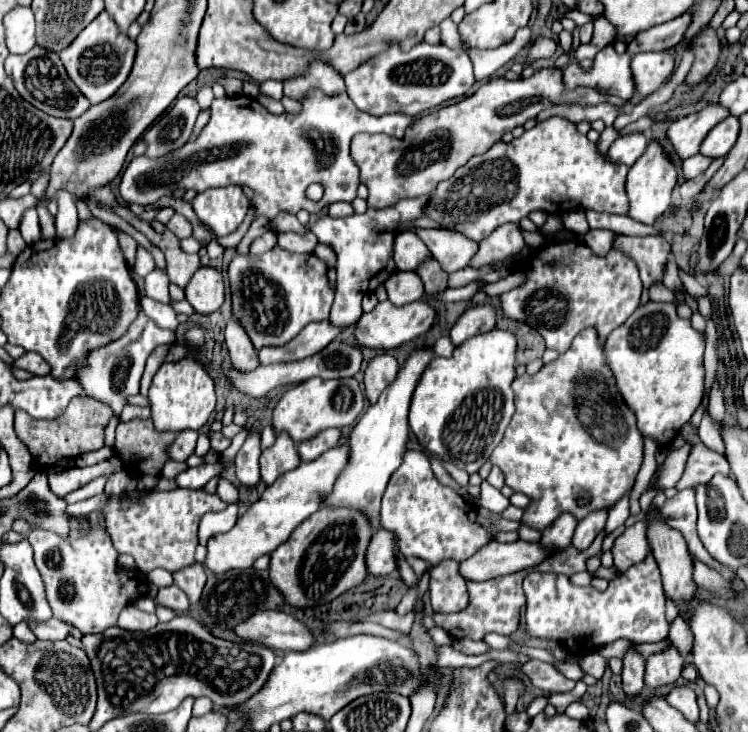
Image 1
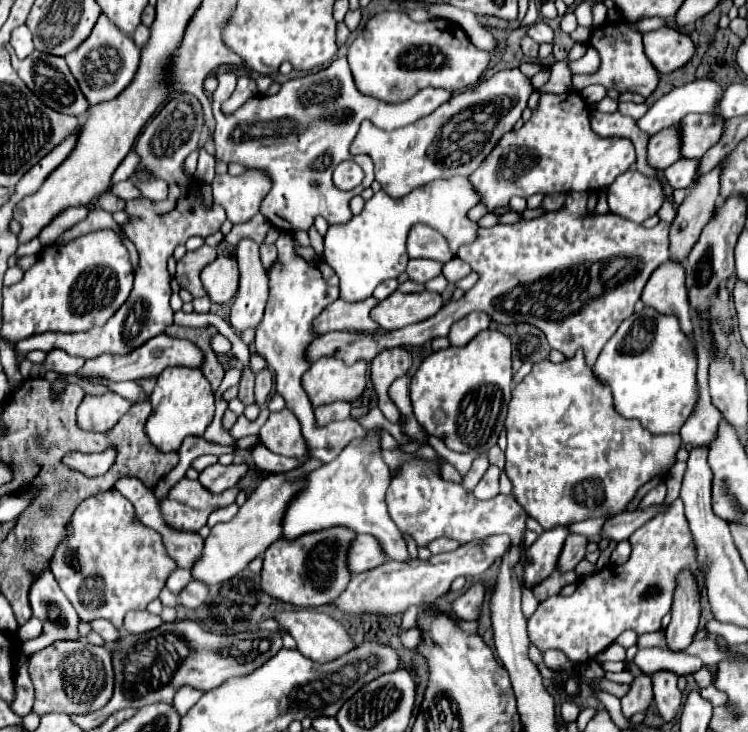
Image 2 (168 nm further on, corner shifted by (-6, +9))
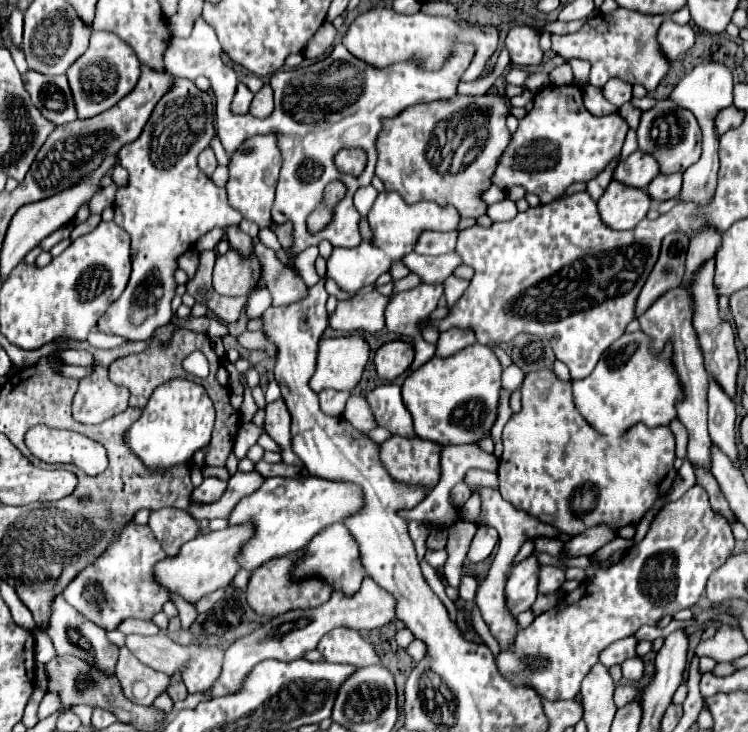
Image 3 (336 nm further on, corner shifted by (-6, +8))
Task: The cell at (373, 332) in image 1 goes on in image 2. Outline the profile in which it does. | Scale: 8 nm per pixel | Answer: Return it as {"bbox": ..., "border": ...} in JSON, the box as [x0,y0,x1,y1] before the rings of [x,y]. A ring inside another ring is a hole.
{"bbox":[372,291,444,331],"border":[[[394,291],[388,299],[384,299],[378,307],[372,309],[372,315],[384,331],[394,331],[432,317],[440,311],[442,305],[444,303],[440,293],[422,291],[406,295]]]}

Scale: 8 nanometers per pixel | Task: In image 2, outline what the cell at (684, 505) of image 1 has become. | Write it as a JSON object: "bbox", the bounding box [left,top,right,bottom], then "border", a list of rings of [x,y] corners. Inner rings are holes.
{"bbox":[600,505,666,543],"border":[[[654,505],[654,507],[648,507],[648,509],[644,509],[644,511],[636,509],[636,511],[620,513],[618,517],[610,517],[610,519],[604,523],[600,535],[602,535],[602,539],[616,541],[616,543],[626,541],[636,529],[640,529],[646,521],[650,521],[654,515],[658,515],[658,513],[662,513],[662,511],[666,511],[664,505]]]}

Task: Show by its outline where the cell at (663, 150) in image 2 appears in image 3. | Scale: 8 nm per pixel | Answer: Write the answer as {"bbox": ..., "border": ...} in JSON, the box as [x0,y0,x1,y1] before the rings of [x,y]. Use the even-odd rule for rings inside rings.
{"bbox":[614,150,658,188],"border":[[[636,150],[624,162],[620,162],[614,170],[614,178],[626,186],[644,188],[658,176],[658,164],[650,154],[642,154]]]}

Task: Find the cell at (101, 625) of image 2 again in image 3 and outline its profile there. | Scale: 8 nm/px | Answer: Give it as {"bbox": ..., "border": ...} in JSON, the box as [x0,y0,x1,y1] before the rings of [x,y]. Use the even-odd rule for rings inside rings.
{"bbox":[126,634,222,694],"border":[[[130,634],[126,636],[126,648],[146,666],[160,670],[164,674],[174,674],[176,670],[182,670],[184,676],[184,684],[188,688],[190,694],[194,692],[204,692],[208,690],[214,680],[220,674],[220,666],[222,666],[222,652],[216,648],[202,648],[202,646],[180,646],[176,642],[172,642],[166,634],[158,634],[158,636],[136,636]]]}

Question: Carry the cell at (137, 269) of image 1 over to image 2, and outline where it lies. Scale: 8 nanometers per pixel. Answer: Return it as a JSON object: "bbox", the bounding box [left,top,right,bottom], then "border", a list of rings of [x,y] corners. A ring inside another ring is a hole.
{"bbox":[14,93,226,365],"border":[[[174,93],[162,105],[162,109],[148,121],[144,131],[140,133],[138,141],[134,143],[132,151],[138,153],[140,163],[136,171],[146,171],[152,179],[162,179],[168,183],[168,197],[164,201],[152,199],[130,199],[126,201],[124,211],[128,213],[128,221],[122,225],[124,235],[134,243],[138,249],[138,269],[134,273],[134,289],[126,303],[110,317],[102,327],[94,327],[86,333],[44,333],[28,337],[26,341],[18,341],[14,345],[18,365],[24,361],[28,351],[40,349],[64,349],[70,355],[78,355],[84,359],[94,359],[102,353],[126,353],[136,349],[154,335],[160,335],[168,325],[172,325],[172,309],[170,309],[170,275],[166,269],[166,261],[170,259],[174,247],[184,245],[192,235],[212,235],[220,231],[222,223],[226,221],[226,211],[222,205],[212,203],[206,207],[202,195],[196,201],[196,181],[192,175],[186,173],[184,161],[186,157],[198,147],[198,139],[204,127],[202,105],[194,95]]]}

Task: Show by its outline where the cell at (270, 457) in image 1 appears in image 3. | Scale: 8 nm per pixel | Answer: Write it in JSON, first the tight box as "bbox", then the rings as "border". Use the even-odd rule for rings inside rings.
{"bbox":[264,398,302,468],"border":[[[278,398],[276,402],[266,406],[266,420],[264,420],[264,432],[280,446],[280,454],[282,454],[282,462],[290,464],[290,466],[298,466],[302,468],[302,462],[298,462],[298,456],[294,452],[290,452],[290,412],[284,404],[282,398]]]}

